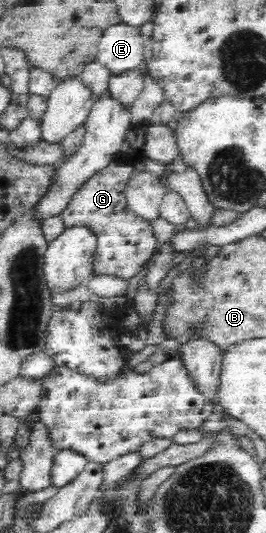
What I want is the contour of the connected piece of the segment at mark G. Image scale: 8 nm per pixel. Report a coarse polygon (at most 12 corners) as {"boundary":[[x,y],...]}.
{"boundary":[[113,160],[73,194],[64,225],[98,236],[97,275],[134,277],[152,259],[149,221],[127,207],[134,166]]}

